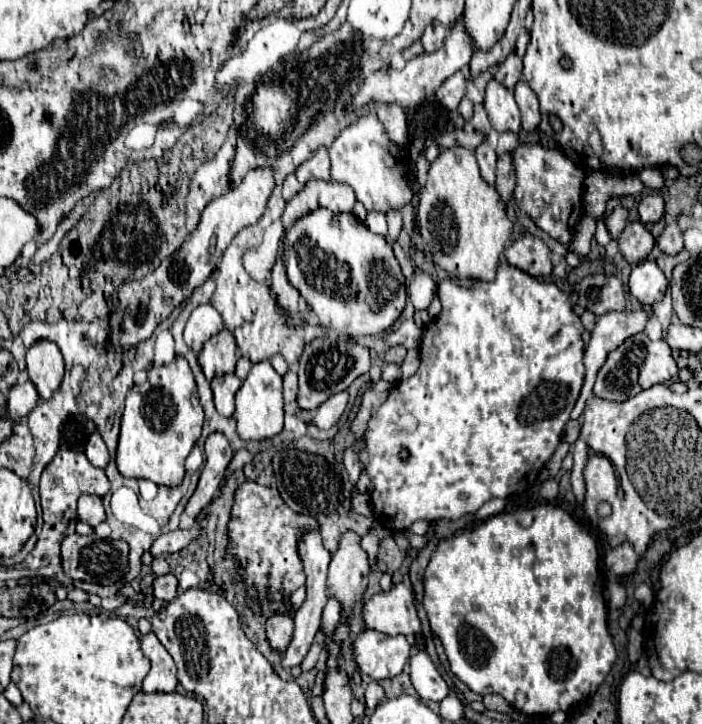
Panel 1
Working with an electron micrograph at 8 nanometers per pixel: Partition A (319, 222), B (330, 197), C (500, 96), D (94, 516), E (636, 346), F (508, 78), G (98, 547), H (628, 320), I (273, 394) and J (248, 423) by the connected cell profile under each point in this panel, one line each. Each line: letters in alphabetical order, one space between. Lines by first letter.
A
B
C
D
E
F
G
H
I J

